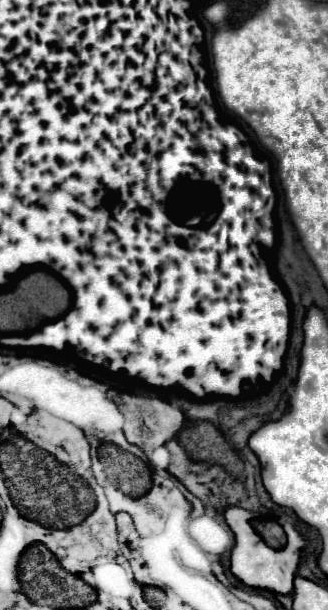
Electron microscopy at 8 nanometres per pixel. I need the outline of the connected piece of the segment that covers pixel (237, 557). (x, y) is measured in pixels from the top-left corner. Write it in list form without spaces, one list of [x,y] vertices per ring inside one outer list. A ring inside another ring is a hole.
[[[227,506],[223,510],[225,522],[229,524],[229,528],[235,534],[235,546],[231,550],[229,556],[229,570],[233,576],[237,576],[243,584],[251,586],[251,588],[261,588],[261,590],[269,590],[275,594],[291,594],[293,592],[293,578],[299,566],[299,550],[305,544],[303,536],[297,534],[297,530],[287,522],[285,516],[279,516],[277,522],[283,526],[285,536],[287,536],[287,544],[281,550],[273,550],[269,548],[263,538],[253,530],[251,522],[251,512],[247,512],[245,508],[239,506]]]

